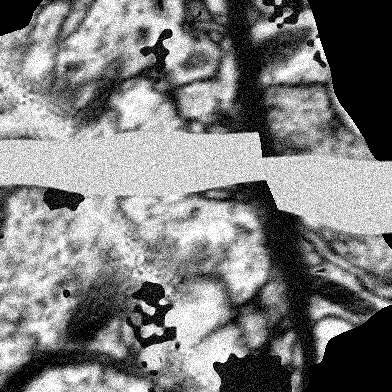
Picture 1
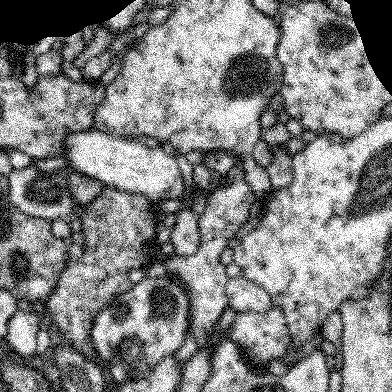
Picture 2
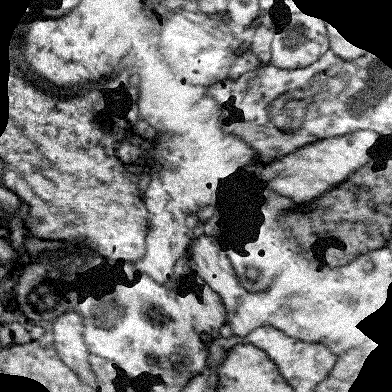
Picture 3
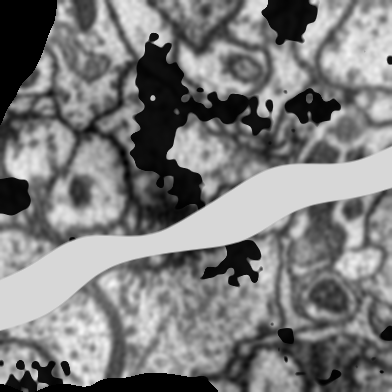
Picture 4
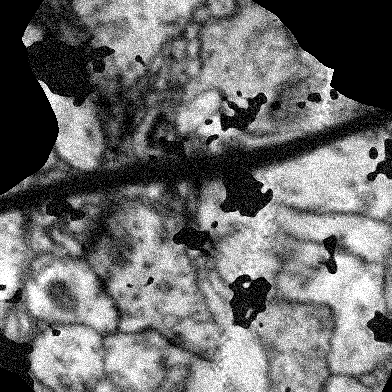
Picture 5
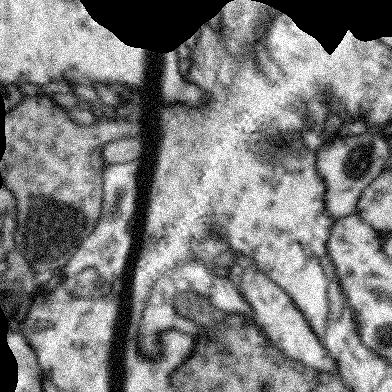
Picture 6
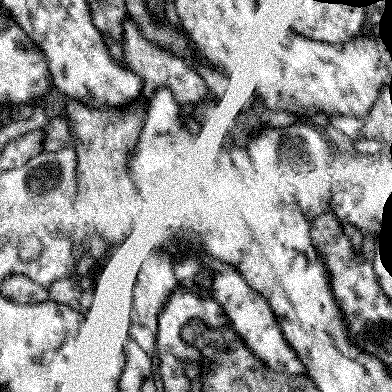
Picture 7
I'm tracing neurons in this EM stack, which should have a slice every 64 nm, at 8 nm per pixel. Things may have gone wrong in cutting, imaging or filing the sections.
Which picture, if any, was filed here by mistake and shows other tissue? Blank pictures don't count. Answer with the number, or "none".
2

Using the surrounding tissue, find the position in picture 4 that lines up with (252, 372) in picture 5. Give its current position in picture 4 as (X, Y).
(143, 15)

